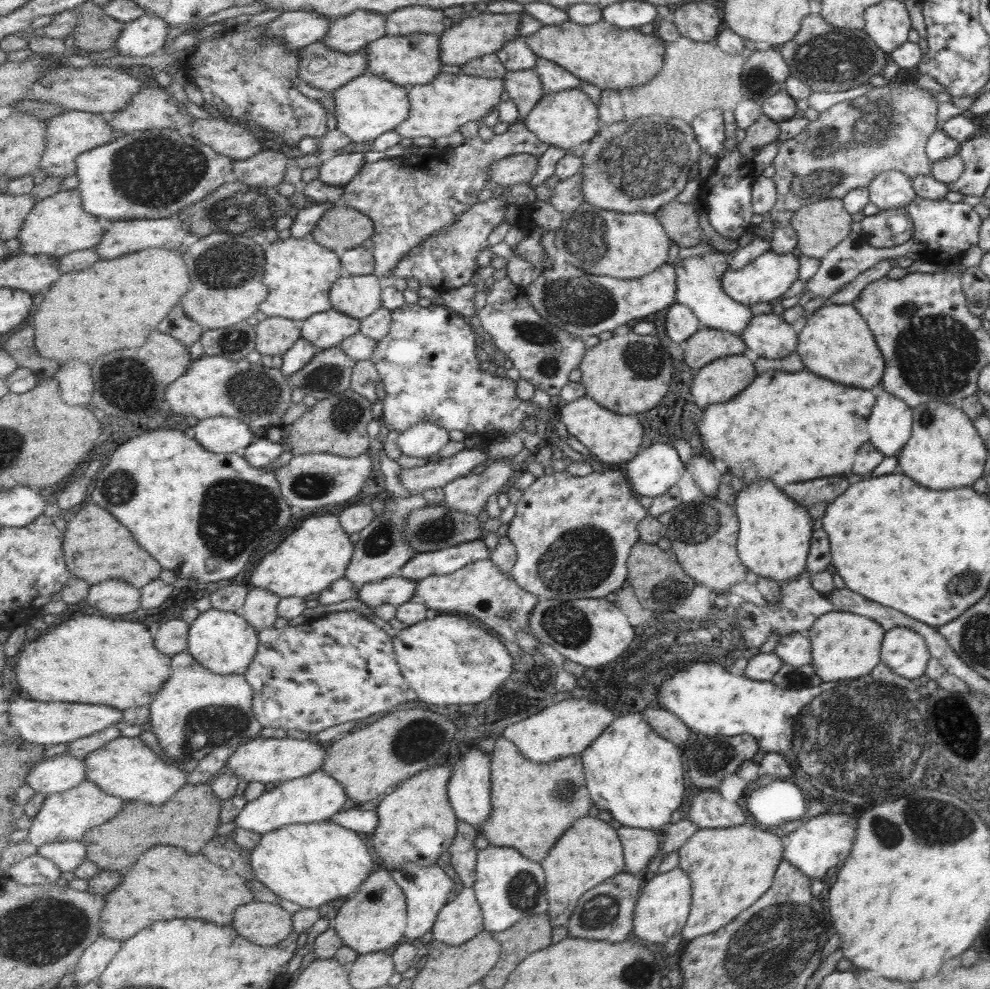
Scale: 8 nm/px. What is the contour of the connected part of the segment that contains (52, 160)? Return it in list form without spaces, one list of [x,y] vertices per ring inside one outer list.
[[[67,110],[64,114],[48,120],[48,126],[49,145],[41,169],[47,176],[62,177],[63,179],[78,176],[78,157],[81,154],[106,146],[120,137],[110,117],[100,113]]]

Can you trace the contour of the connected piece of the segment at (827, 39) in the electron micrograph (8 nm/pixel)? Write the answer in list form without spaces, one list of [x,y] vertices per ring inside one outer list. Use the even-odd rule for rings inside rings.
[[[820,14],[806,15],[801,20],[800,30],[792,40],[780,46],[779,53],[790,67],[790,74],[805,82],[814,92],[840,92],[866,84],[874,74],[882,74],[889,61],[888,54],[870,38],[864,30],[838,28],[828,24]]]

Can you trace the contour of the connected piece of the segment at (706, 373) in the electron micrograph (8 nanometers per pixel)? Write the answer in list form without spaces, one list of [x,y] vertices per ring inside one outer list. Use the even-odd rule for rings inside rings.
[[[744,354],[722,357],[704,365],[694,378],[696,404],[705,409],[708,404],[726,402],[747,388],[756,376],[752,362]]]

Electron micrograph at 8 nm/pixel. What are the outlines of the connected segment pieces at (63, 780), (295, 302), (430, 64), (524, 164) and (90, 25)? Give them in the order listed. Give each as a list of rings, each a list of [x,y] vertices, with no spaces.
[[[63,753],[36,766],[28,784],[38,793],[62,793],[82,785],[88,778],[87,772],[86,759]]]
[[[313,234],[305,238],[292,236],[286,240],[279,239],[269,245],[267,250],[265,282],[271,287],[271,296],[261,305],[262,312],[268,317],[284,317],[303,322],[333,308],[333,286],[346,274],[341,252],[324,247],[315,240]]]
[[[414,33],[394,36],[388,34],[373,42],[367,49],[371,59],[369,72],[387,78],[407,89],[412,85],[427,85],[434,82],[444,66],[441,35]]]
[[[524,153],[499,160],[491,166],[491,188],[500,184],[506,189],[514,184],[529,183],[538,174],[540,156]]]
[[[92,1],[78,6],[76,10],[81,16],[81,23],[74,34],[77,46],[89,52],[102,52],[117,47],[127,23]]]

